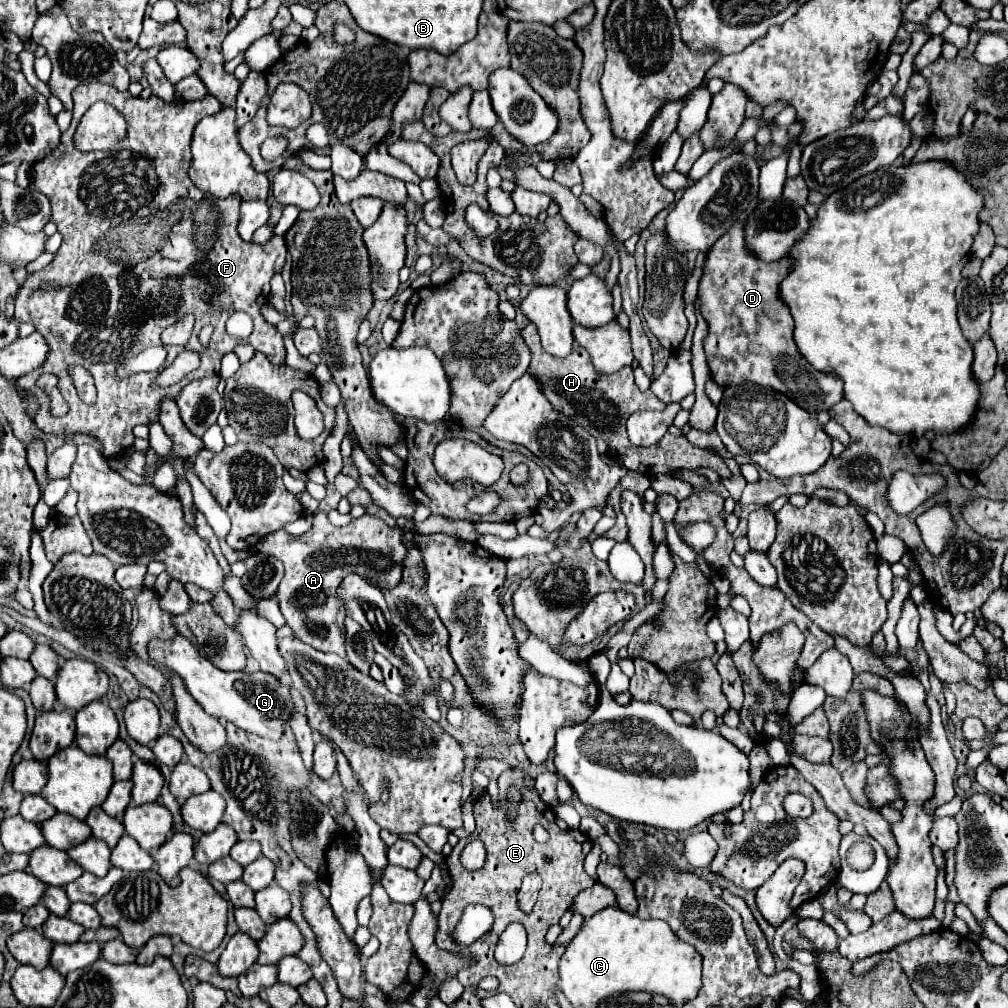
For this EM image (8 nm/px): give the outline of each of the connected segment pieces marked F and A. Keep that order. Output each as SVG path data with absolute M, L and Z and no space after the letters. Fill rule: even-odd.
M99 81L81 83L74 89L74 119L70 129L62 135L60 145L48 153L42 161L32 165L30 171L30 189L36 189L44 193L52 203L52 221L56 223L58 231L62 233L62 245L54 257L52 263L48 263L42 271L26 275L20 289L30 289L28 297L28 313L30 321L34 323L36 331L42 333L42 337L48 341L48 357L40 369L26 373L24 377L16 379L16 385L36 395L38 411L34 413L34 425L46 433L46 435L90 435L102 445L102 455L106 459L114 455L124 455L126 449L134 443L132 429L136 425L152 425L158 421L160 413L160 401L172 399L176 401L176 393L188 385L188 381L202 379L202 377L214 377L220 373L220 359L234 351L234 347L240 343L240 339L234 339L226 335L226 319L236 313L244 311L254 321L254 331L244 343L252 345L256 351L262 351L268 355L272 365L282 365L286 359L286 347L284 337L280 331L266 323L260 315L260 293L262 285L272 279L272 275L280 273L286 261L286 242L284 237L272 236L266 245L254 245L240 239L236 227L238 227L238 211L240 211L240 197L228 197L228 205L212 205L212 199L196 189L196 185L188 179L188 169L192 163L192 131L200 117L218 113L222 105L216 101L216 97L206 95L202 101L194 103L166 103L158 97L142 99L132 97L128 91L118 91L116 87ZM96 101L106 101L114 105L128 121L130 135L114 145L112 151L92 151L84 153L72 147L76 125L80 123L80 117L88 107ZM122 151L138 153L142 159L122 159ZM186 313L192 313L196 317L194 333L186 347L170 347L166 345L168 357L164 361L164 367L168 367L176 355L182 349L202 351L202 365L186 375L180 383L168 387L166 391L156 391L150 387L152 379L158 373L140 373L132 375L124 381L118 381L112 371L116 371L116 365L126 361L132 353L140 353L140 349L146 349L150 345L162 345L160 333L182 319ZM204 325L214 325L214 345L210 349L200 349L198 333ZM70 365L82 365L90 371L94 377L94 385L98 389L98 399L94 405L86 405L76 395L76 387L72 383L72 377L68 373ZM52 373L58 377L58 391L70 405L70 413L62 419L54 419L48 413L48 397L36 387L36 381L40 375Z
M324 513L314 515L312 529L300 537L292 537L284 529L275 531L259 540L259 550L235 550L225 539L220 539L220 547L229 564L245 561L258 552L273 556L284 563L284 579L276 589L276 599L286 625L296 633L296 637L318 651L336 653L346 659L346 627L344 627L344 605L336 595L340 581L346 575L368 571L380 589L388 589L400 583L404 559L408 547L404 543L404 533L396 527L390 529L382 519L372 515L362 515L346 527L334 527Z

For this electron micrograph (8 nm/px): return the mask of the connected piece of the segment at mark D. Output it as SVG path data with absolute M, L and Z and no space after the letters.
M744 223L732 225L732 229L708 249L700 279L700 311L710 327L704 351L712 379L718 385L752 381L760 387L772 387L784 393L808 413L818 415L820 411L830 411L832 405L844 399L842 381L812 369L792 339L794 321L788 307L778 297L778 285L788 271L788 257L764 263L748 253L744 247Z

